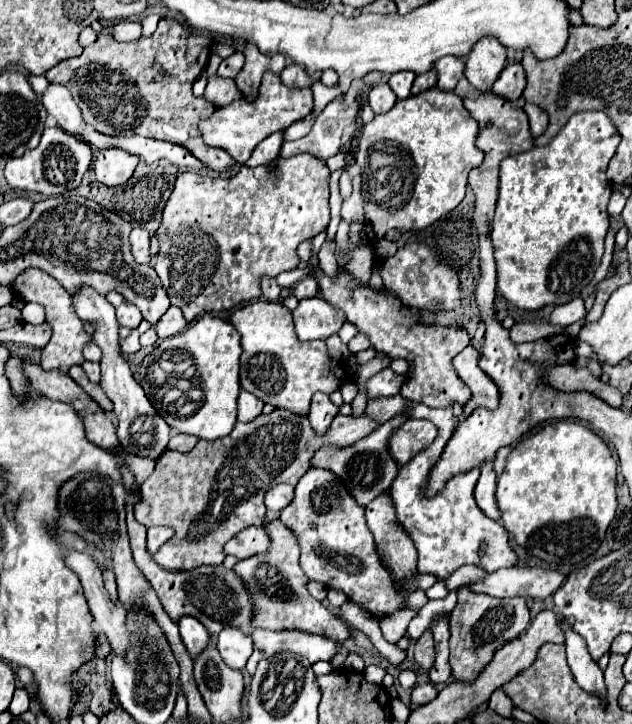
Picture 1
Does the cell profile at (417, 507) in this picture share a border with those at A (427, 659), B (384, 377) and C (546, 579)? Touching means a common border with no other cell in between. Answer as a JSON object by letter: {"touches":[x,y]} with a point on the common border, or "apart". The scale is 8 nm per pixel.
{"A":"apart","B":{"touches":[384,396]},"C":{"touches":[502,567]}}

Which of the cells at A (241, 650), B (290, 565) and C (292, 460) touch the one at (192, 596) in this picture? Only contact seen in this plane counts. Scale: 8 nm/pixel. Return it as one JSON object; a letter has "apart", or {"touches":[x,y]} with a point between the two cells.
{"A":{"touches":[234,627]},"B":{"touches":[249,595]},"C":{"touches":[181,570]}}

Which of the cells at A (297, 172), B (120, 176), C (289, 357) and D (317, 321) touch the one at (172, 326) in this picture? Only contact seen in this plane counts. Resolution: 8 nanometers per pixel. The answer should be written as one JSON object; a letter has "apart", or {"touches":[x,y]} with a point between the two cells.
{"A":{"touches":[181,311]},"B":"apart","C":"apart","D":"apart"}

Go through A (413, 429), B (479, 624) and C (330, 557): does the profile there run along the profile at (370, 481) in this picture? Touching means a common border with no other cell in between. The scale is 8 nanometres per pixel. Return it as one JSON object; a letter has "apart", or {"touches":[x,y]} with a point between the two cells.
{"A":{"touches":[387,440]},"B":"apart","C":{"touches":[347,489]}}

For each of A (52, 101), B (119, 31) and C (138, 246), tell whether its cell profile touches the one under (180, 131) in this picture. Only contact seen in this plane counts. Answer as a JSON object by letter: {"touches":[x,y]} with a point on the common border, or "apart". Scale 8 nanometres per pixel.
{"A":{"touches":[59,84]},"B":{"touches":[121,41]},"C":"apart"}

